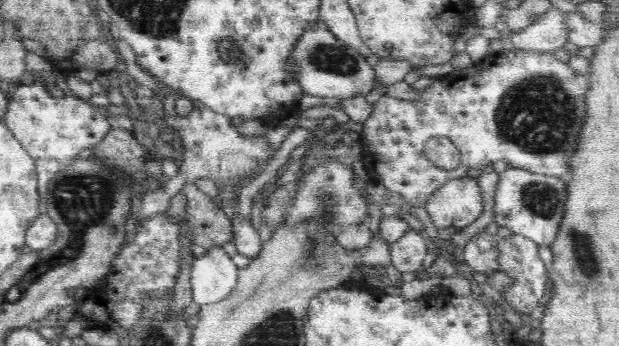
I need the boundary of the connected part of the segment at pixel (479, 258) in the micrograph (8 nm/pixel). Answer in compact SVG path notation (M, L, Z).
M481 232L475 234L463 248L463 260L470 266L472 270L492 275L496 271L497 238Z

